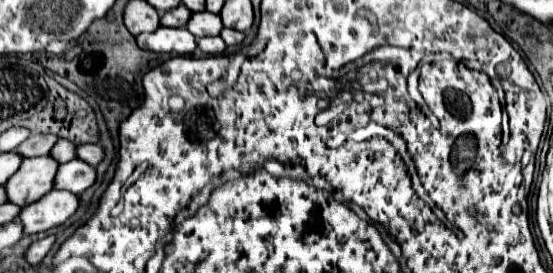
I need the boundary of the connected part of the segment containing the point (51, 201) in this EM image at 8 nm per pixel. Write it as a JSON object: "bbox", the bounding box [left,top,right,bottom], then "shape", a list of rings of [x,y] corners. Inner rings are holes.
{"bbox":[18,190,80,234],"shape":[[[62,190],[48,192],[38,202],[22,208],[18,218],[24,224],[24,234],[46,232],[58,224],[64,224],[78,210],[78,204],[80,198],[76,194]]]}

